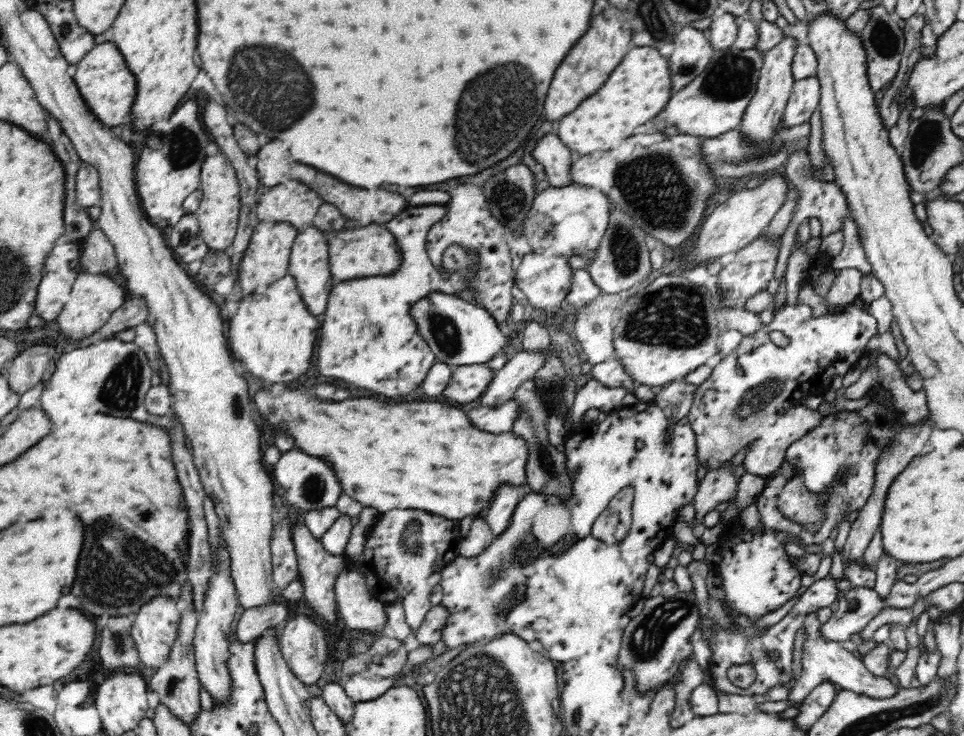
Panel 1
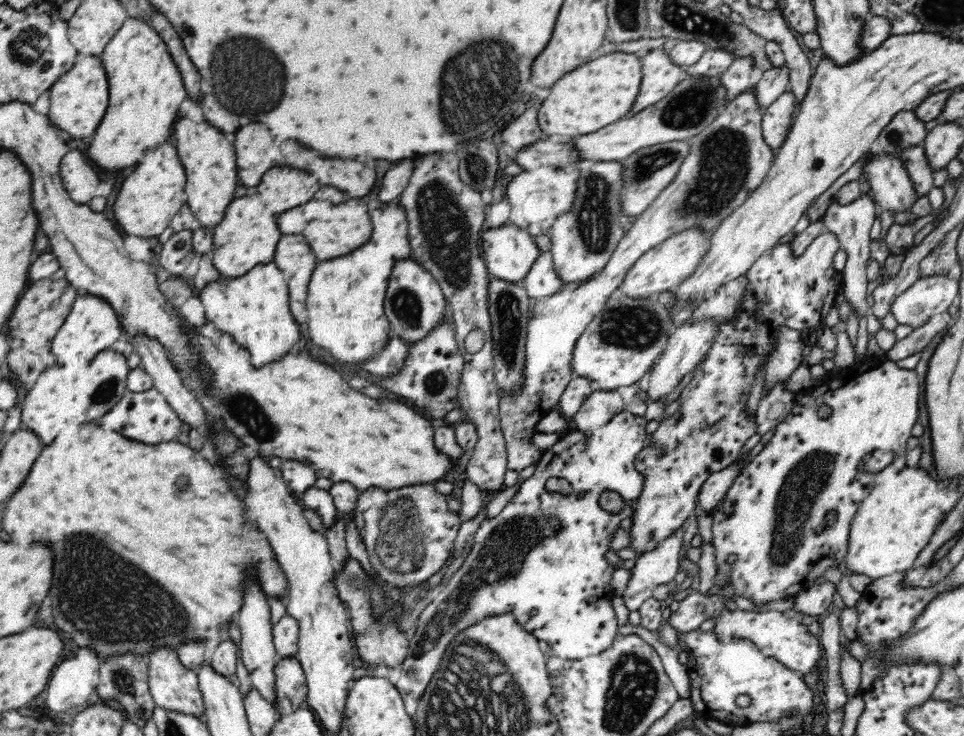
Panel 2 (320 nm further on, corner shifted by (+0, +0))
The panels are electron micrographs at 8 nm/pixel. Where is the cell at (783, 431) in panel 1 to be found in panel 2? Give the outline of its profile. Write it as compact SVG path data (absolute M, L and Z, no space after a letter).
M741 460L733 465L728 465L720 472L715 472L708 476L708 480L700 486L700 492L696 496L697 510L706 510L708 512L714 510L722 496L727 493L730 485L738 476L740 468L742 468Z

